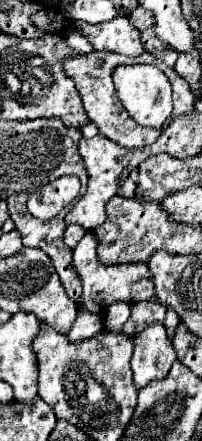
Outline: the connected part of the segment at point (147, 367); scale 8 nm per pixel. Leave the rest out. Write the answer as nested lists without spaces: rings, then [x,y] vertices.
[[[153,322],[143,330],[143,334],[133,336],[135,352],[131,358],[131,370],[135,386],[145,386],[151,380],[167,376],[167,370],[175,362],[173,342],[161,322]]]

